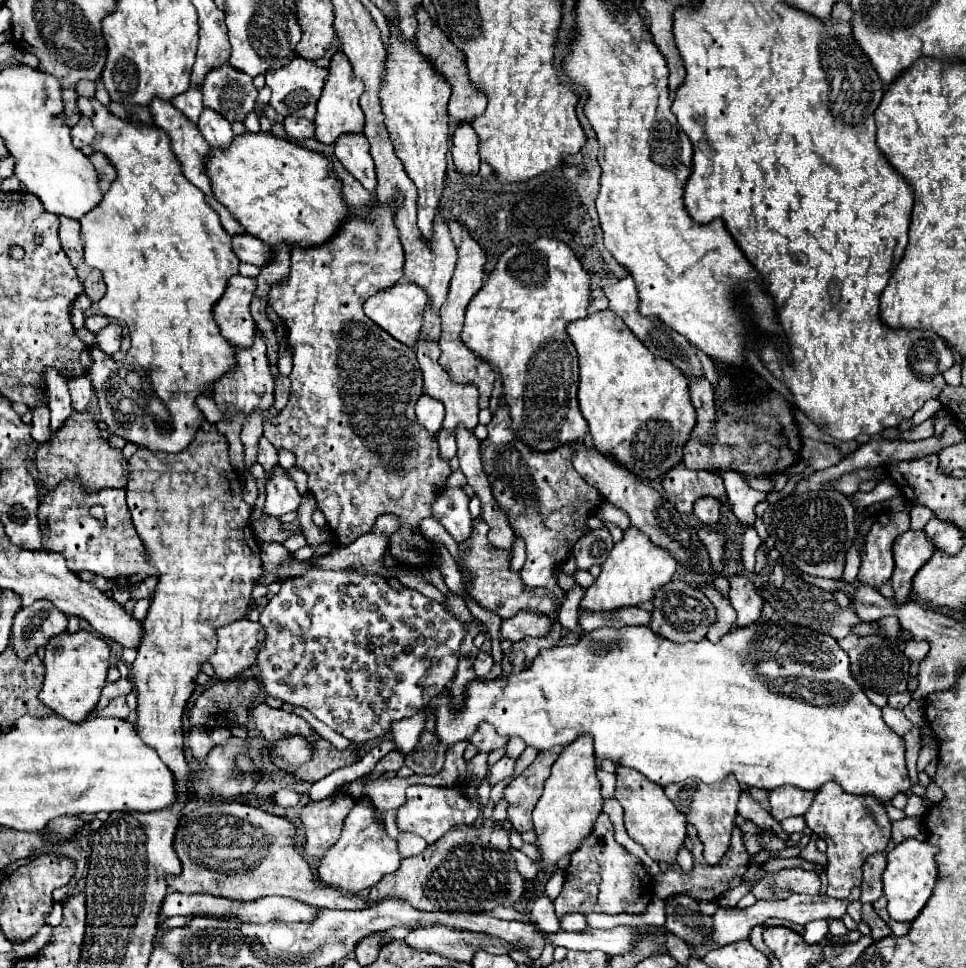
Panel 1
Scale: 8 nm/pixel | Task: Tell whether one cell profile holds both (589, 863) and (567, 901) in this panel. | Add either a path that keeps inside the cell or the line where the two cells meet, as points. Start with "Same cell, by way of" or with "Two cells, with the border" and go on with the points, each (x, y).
Same cell, by way of (575, 880)

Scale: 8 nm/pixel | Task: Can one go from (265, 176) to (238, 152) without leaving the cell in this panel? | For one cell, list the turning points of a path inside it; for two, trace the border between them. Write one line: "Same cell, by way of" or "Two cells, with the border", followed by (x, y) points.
Same cell, by way of (256, 158)

